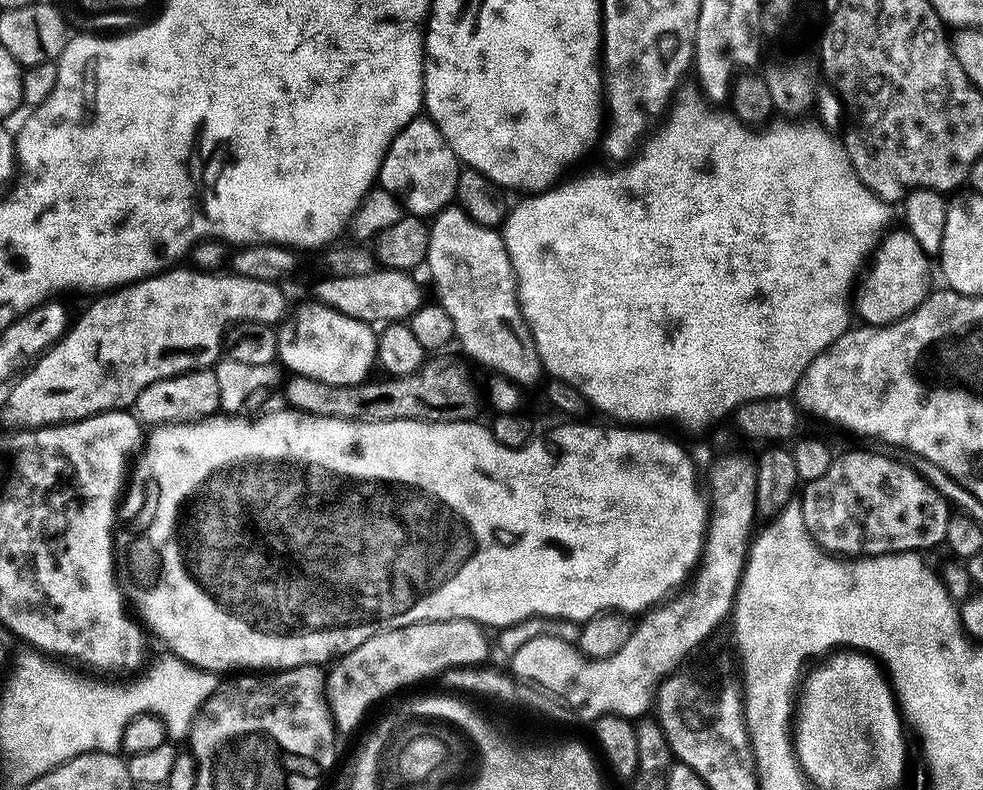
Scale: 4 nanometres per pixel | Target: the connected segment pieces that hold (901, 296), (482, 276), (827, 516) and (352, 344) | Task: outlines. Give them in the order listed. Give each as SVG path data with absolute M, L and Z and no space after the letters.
M907 230L892 232L876 244L867 265L868 273L860 284L860 289L854 292L854 312L861 316L863 323L868 326L883 326L895 324L903 316L908 316L929 295L928 264L930 258L914 242Z
M449 206L436 213L428 229L430 246L426 269L432 275L436 287L435 299L450 314L454 322L456 340L464 347L468 356L473 356L480 364L493 368L505 380L517 386L532 384L540 376L541 349L536 346L536 338L528 328L520 309L520 299L516 297L516 275L504 245L503 235L497 229L487 228L474 222L459 206Z
M844 452L835 457L830 466L830 470L826 470L826 474L822 474L822 478L814 478L807 481L803 485L804 496L799 497L800 509L802 510L802 518L806 522L806 530L812 535L812 540L819 548L823 548L825 552L837 558L867 558L869 556L885 556L888 552L920 552L924 548L932 548L935 544L938 546L944 544L946 538L946 526L950 515L950 505L944 499L942 494L938 494L938 490L934 490L932 486L927 484L917 472L915 472L909 463L902 464L898 460L890 460L886 456L882 456L878 452Z
M315 307L306 309L293 324L285 323L279 329L279 363L285 369L288 367L289 373L336 386L362 384L367 381L373 375L372 364L374 368L377 363L378 336L373 325L344 316L333 308Z

